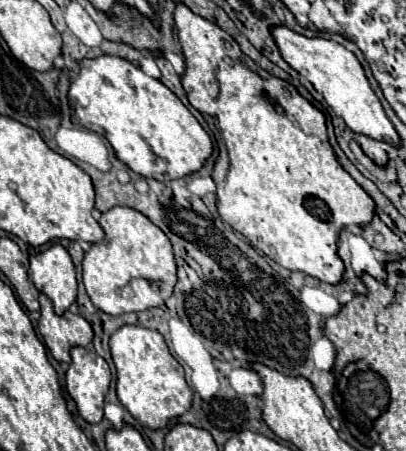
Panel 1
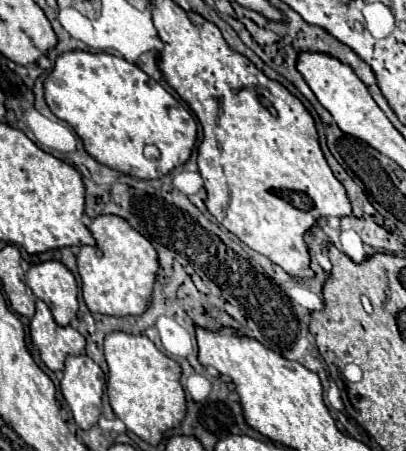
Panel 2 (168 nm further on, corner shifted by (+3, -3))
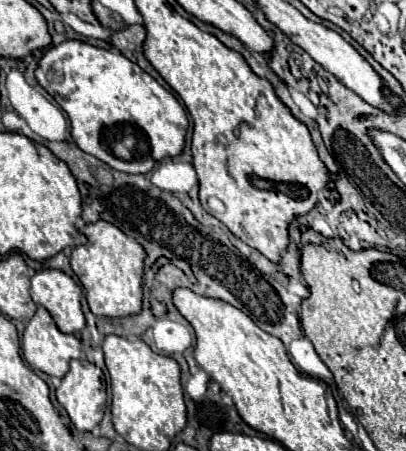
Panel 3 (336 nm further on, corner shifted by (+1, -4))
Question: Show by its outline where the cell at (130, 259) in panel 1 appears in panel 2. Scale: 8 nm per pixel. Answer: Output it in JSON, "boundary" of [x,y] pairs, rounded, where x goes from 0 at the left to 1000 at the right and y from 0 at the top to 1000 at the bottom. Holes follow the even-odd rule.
{"boundary":[[[246,477],[217,503],[236,543],[207,543],[187,570],[202,619],[202,659],[227,694],[350,698],[365,685],[389,601],[389,565],[374,539],[291,477]]]}

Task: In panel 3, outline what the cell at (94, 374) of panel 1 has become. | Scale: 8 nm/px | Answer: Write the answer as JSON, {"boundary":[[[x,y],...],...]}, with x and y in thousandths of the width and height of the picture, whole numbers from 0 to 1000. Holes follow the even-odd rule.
{"boundary":[[[177,798],[167,829],[138,860],[138,882],[197,958],[236,949],[261,905],[251,820],[217,798]]]}

